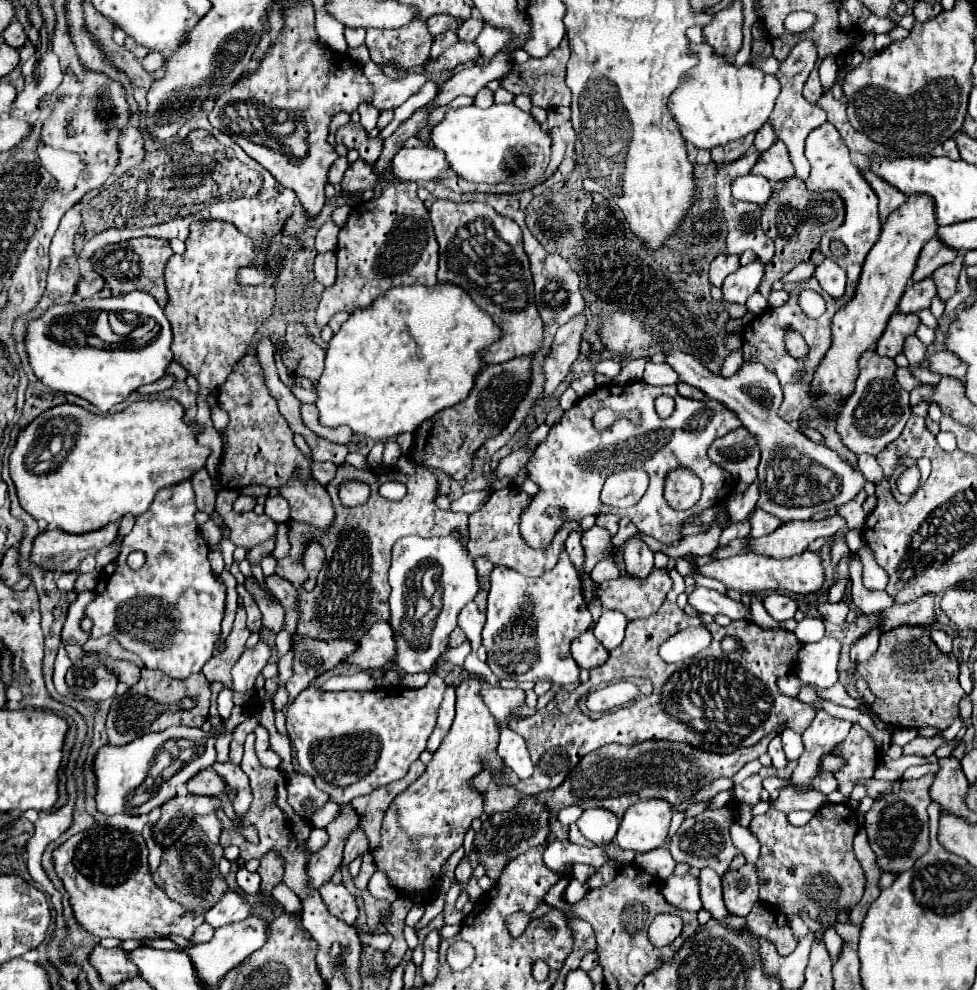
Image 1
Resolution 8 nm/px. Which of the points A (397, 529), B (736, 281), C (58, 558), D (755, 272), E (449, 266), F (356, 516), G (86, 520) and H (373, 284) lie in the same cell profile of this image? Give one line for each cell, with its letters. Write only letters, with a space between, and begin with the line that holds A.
A F
B D
C
E
G
H

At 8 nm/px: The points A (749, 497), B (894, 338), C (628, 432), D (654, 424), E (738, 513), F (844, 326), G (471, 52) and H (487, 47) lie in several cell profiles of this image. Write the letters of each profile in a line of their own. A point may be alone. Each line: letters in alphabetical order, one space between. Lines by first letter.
A E
B
C D
F
G
H

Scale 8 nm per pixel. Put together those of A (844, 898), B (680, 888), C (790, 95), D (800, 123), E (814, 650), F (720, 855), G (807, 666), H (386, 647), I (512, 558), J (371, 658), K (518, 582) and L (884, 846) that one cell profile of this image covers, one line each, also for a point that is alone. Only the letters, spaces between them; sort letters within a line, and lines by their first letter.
A
B
C D
E G
F
H J
I
K
L

